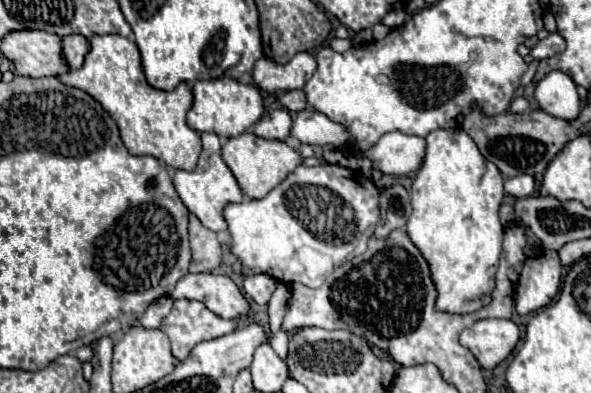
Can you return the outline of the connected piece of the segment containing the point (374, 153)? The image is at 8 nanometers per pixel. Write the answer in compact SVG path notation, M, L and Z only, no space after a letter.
M390 132L384 134L376 146L358 156L368 156L384 174L408 176L418 172L418 166L422 166L422 158L426 156L426 140L420 136Z

